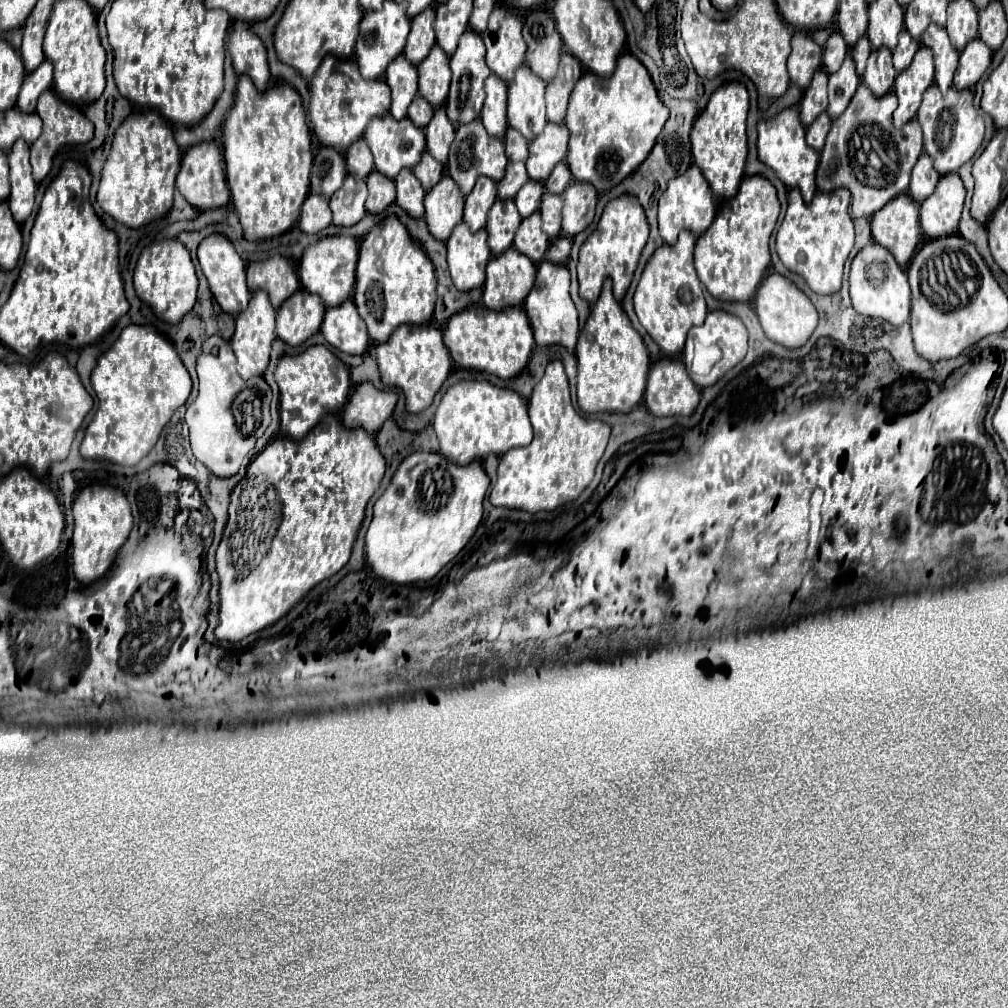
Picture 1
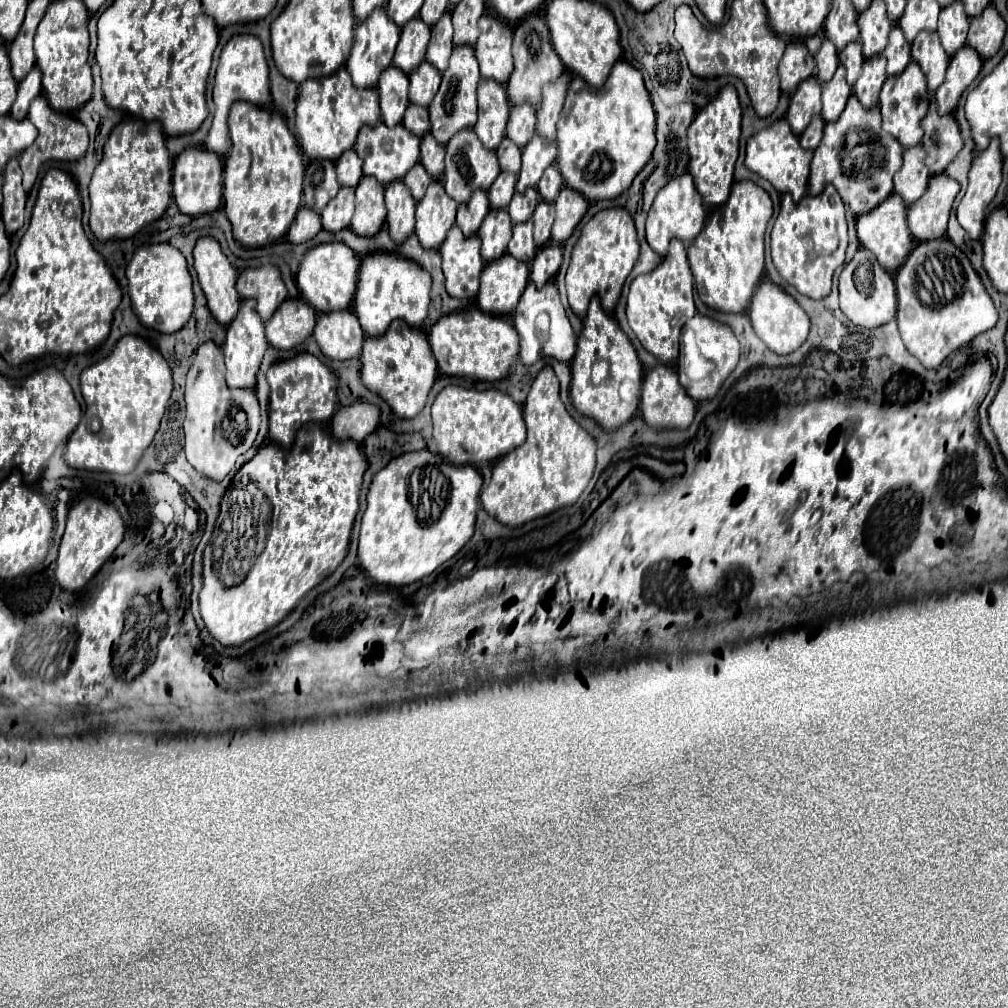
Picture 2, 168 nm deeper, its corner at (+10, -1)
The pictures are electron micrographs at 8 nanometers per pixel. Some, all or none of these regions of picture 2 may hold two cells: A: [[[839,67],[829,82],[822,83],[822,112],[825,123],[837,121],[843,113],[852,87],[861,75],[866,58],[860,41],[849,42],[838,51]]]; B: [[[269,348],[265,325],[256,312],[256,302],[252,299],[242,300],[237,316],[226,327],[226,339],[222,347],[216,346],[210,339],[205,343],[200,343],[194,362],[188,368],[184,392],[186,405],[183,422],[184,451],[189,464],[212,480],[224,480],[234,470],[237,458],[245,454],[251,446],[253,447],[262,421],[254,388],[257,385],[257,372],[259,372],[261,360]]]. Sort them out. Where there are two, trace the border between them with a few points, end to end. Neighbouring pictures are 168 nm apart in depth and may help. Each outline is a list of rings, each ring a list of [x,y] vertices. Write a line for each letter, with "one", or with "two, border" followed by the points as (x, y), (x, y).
A: two, border (840, 65), (844, 68), (846, 81), (852, 86)
B: two, border (222, 347), (221, 354), (225, 367), (226, 384), (231, 388), (253, 389)

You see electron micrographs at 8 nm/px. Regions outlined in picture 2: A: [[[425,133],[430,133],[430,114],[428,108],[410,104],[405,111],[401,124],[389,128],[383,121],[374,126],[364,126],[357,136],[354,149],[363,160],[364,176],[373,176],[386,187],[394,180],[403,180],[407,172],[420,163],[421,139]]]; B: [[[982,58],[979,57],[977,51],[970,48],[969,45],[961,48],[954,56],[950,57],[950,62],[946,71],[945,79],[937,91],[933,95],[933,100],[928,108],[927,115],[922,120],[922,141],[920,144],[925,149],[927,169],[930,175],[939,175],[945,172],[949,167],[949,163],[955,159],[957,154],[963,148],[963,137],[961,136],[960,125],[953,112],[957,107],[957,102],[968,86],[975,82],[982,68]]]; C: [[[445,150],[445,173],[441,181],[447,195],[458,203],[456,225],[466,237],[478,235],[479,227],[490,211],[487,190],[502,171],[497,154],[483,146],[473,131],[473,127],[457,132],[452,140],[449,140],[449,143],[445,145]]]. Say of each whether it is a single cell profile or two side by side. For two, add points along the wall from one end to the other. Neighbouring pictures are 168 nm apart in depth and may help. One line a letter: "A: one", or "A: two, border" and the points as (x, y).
A: two, border (402, 123), (406, 129), (420, 139)
B: two, border (933, 99), (938, 112), (942, 114), (950, 113), (952, 115)
C: two, border (486, 191), (478, 188), (467, 200), (458, 204)

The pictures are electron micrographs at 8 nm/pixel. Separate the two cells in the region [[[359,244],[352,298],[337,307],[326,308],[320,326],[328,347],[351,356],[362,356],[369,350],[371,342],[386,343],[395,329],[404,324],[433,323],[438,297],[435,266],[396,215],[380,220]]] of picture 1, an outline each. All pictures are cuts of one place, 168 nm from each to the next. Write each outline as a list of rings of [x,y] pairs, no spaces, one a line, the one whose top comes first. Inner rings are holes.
[[[388,215],[372,227],[367,235],[359,241],[360,249],[356,266],[356,280],[352,300],[364,321],[370,342],[386,343],[397,327],[404,324],[422,325],[433,323],[434,307],[437,300],[435,266],[424,253],[423,248],[415,242],[407,227],[403,226],[396,215]]]
[[[352,298],[344,300],[343,303],[340,303],[337,307],[326,308],[326,314],[324,314],[322,326],[320,326],[320,332],[323,334],[323,337],[325,337],[328,347],[334,347],[339,352],[342,351],[342,353],[351,356],[362,356],[367,350],[369,350],[371,342],[368,331]]]

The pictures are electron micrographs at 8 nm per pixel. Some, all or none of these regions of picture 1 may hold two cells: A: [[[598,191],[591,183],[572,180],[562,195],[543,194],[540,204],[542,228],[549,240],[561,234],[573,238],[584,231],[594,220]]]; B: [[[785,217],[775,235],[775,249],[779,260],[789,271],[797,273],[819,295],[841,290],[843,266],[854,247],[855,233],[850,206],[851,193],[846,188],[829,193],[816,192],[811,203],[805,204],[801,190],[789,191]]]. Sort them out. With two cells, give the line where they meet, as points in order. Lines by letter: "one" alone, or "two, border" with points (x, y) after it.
A: two, border (562, 195), (561, 214), (562, 233)
B: one

